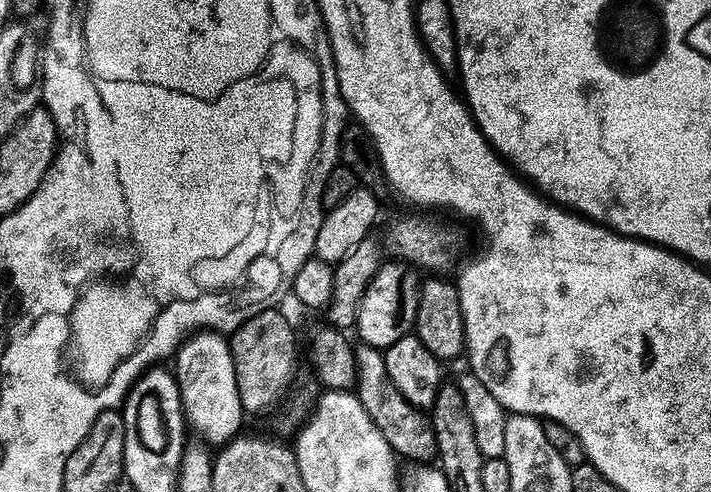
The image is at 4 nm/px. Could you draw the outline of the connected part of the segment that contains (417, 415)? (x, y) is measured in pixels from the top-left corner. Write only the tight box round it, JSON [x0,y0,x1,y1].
[356,343,437,462]

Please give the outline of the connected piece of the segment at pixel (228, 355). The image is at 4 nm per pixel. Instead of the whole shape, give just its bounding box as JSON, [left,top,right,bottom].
[174,330,246,446]

